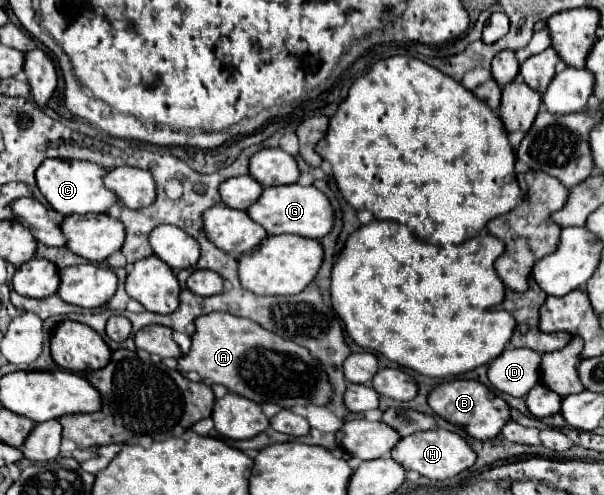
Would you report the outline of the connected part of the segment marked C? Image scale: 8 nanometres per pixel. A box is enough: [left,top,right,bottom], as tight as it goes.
[36,159,118,215]

